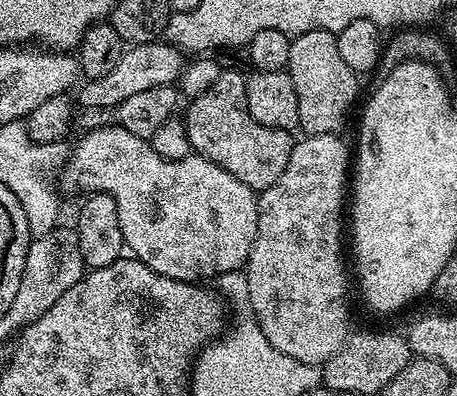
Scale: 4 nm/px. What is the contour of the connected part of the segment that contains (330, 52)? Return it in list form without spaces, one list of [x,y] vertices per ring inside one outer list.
[[[313,29],[309,33],[294,36],[286,72],[293,81],[293,89],[297,89],[298,130],[303,131],[304,136],[342,132],[343,122],[359,95],[361,79],[341,58],[336,32]]]

